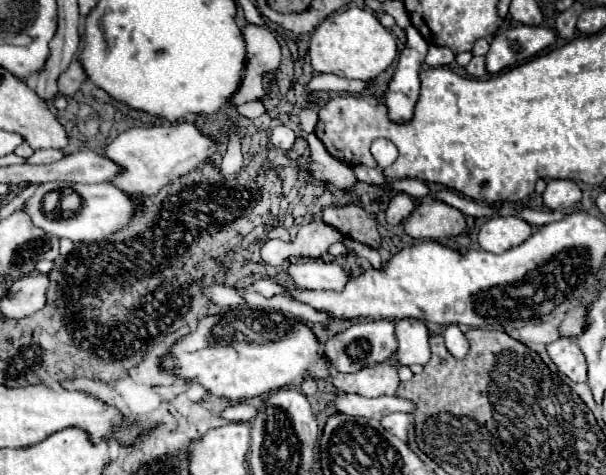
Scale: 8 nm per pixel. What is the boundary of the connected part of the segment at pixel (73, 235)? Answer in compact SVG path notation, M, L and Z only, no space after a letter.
M47 182L47 184L41 184L37 188L37 192L33 194L33 198L25 204L31 220L35 226L43 228L45 232L57 236L57 238L69 238L71 242L85 242L85 244L91 244L91 242L99 242L99 240L105 240L109 238L111 234L115 234L117 230L123 230L131 224L131 220L143 212L147 208L147 202L145 200L137 200L133 198L131 194L125 194L121 188L105 182L105 184L71 184L71 188L75 192L81 194L83 198L83 208L79 212L73 214L73 218L59 218L59 220L51 220L47 218L47 214L43 212L43 198L47 192L51 190L61 190L61 188L67 188L65 182Z

